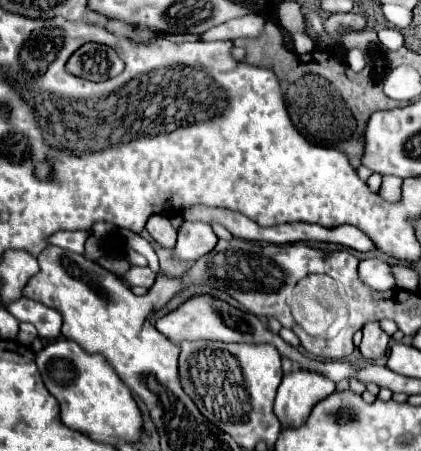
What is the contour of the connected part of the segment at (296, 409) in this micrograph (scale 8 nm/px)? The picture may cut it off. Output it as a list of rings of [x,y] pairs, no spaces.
[[[293,369],[291,375],[283,375],[275,399],[275,415],[283,429],[297,429],[305,425],[311,409],[317,401],[323,401],[335,391],[333,381],[319,373],[305,369]]]

